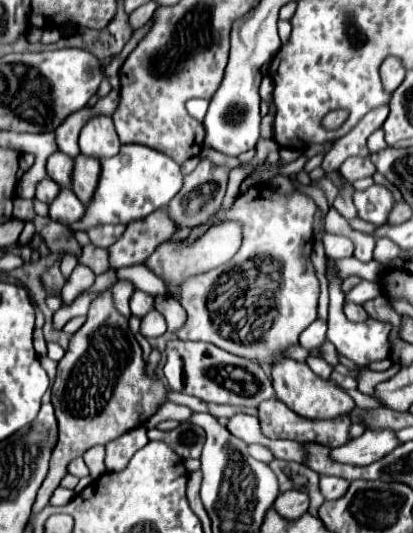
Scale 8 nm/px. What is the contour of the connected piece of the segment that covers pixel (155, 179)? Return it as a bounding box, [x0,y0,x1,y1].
[69,145,183,231]

